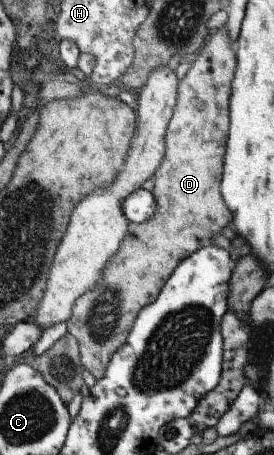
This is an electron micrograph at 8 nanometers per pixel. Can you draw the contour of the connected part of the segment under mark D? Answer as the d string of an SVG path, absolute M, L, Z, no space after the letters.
M223 23L223 26L219 27L219 29L209 32L201 49L199 49L195 55L190 58L190 66L177 84L177 99L175 107L173 108L173 113L169 118L167 129L165 130L163 157L161 159L161 163L157 165L157 169L153 171L155 180L150 192L153 193L153 197L155 197L155 205L157 205L157 209L155 209L155 213L153 213L153 217L151 217L149 221L144 221L140 224L128 223L126 231L127 235L121 239L121 245L119 245L117 255L113 257L113 261L111 261L111 263L107 261L107 263L105 263L105 267L103 267L103 271L101 271L101 281L99 281L93 289L85 291L83 295L80 295L77 299L75 299L75 303L73 303L73 307L71 308L71 315L65 322L67 327L66 331L73 335L77 341L78 353L80 355L80 363L82 364L82 367L87 369L87 371L89 371L96 380L105 375L105 368L107 367L109 358L115 353L116 349L119 349L119 347L125 343L125 338L129 333L129 328L141 307L145 307L147 303L155 301L155 297L157 297L157 294L161 291L161 287L163 287L165 280L169 277L169 275L171 275L175 267L179 265L179 262L182 259L185 259L185 257L189 257L189 254L195 251L195 247L199 247L199 243L209 241L209 231L211 231L211 235L213 235L213 233L217 233L221 227L225 227L225 225L229 223L227 207L223 207L223 201L219 199L219 175L221 175L223 145L225 145L225 139L227 139L227 137L225 137L225 127L227 127L229 81L233 79L233 67L235 67L235 59L233 59L233 51L231 51L231 47L233 47L233 45L235 45L235 41L233 41L233 43L229 41L227 31L225 31L225 23Z

